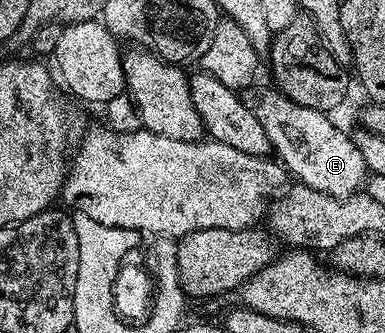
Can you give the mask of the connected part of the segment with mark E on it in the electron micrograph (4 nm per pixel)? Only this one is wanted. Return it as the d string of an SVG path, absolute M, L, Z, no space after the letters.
M274 86L260 89L250 102L250 107L262 125L262 130L270 140L272 152L283 164L285 171L295 178L301 185L327 193L332 196L345 197L357 193L368 171L362 159L362 154L354 146L351 135L338 128L327 113L311 110L310 107L298 106L293 100L282 95L280 90Z

